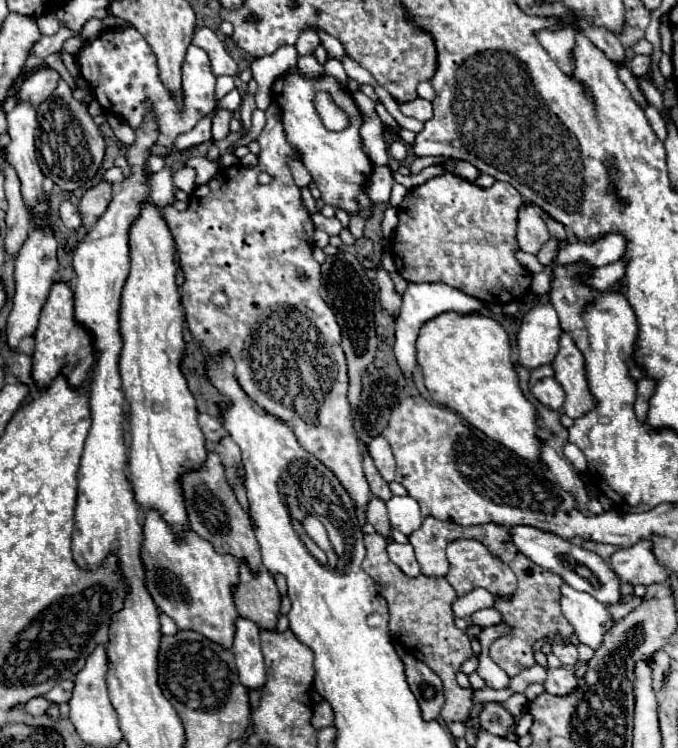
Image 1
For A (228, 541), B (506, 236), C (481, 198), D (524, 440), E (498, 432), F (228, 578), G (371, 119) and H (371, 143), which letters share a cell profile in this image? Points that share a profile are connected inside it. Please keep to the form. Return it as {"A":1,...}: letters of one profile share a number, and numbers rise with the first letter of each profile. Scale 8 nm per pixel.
{"A":1,"B":2,"C":2,"D":3,"E":3,"F":4,"G":5,"H":5}

